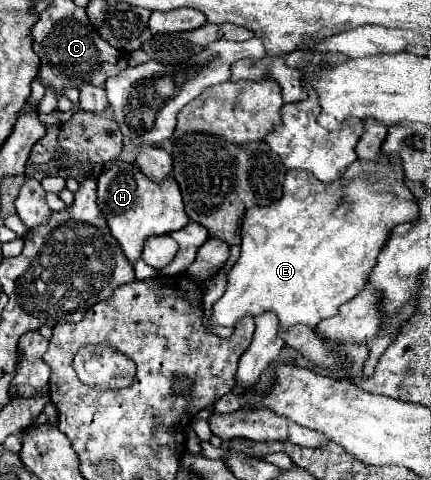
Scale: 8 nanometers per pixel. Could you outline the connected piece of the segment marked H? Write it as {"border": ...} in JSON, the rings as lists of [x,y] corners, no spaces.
{"border":[[[117,162],[107,168],[97,180],[97,198],[111,236],[119,242],[125,258],[135,264],[141,258],[143,244],[149,236],[169,234],[183,228],[189,218],[183,210],[183,198],[175,178],[169,178],[161,184],[153,184],[135,164]]]}

